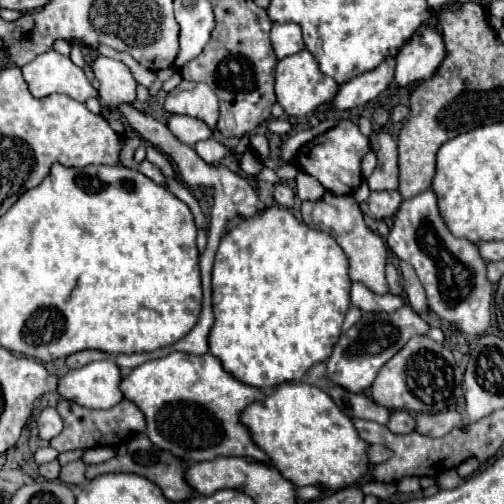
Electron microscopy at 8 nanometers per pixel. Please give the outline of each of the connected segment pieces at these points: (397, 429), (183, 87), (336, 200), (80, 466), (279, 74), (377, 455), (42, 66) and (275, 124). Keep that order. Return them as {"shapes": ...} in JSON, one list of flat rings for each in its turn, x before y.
{"shapes":[[[390,411,390,419,386,427,392,433,412,433,414,431,414,417,408,411]],[[182,81,176,89,168,93,164,107,168,113,190,115,204,121,210,129,216,129,218,97,204,83]],[[326,191,318,201,302,201,302,219,312,229,320,229,330,233,336,243,344,249,350,261,350,277,352,281,364,283,370,291,384,295,388,293,384,267,386,267,386,243,380,235,376,235,368,225,364,223,364,215,360,211,360,205,356,203,354,195,334,195]],[[80,459,80,461,72,461,72,463,68,463,68,465,64,465,62,467,62,473,60,473,60,481,64,481,64,483,74,483,74,485,80,485,80,483,84,483,86,481,86,463]],[[308,49,288,55,288,57,280,59,276,65,276,99,290,117,308,115,314,109,318,109,320,105,330,103,336,97,338,89,340,89,340,85,318,69,318,63,312,57,312,53,308,53]],[[368,445,368,461,370,463,382,463,388,461,388,457,392,457,392,451,386,449,384,445]],[[46,51,22,67,24,81,34,97,48,97,52,93,64,93,84,103,90,97,98,99,98,91,90,85,84,71,76,67,70,57,58,51]],[[272,119,268,121,267,129,269,132,285,135,290,132,292,125,288,120]]]}

